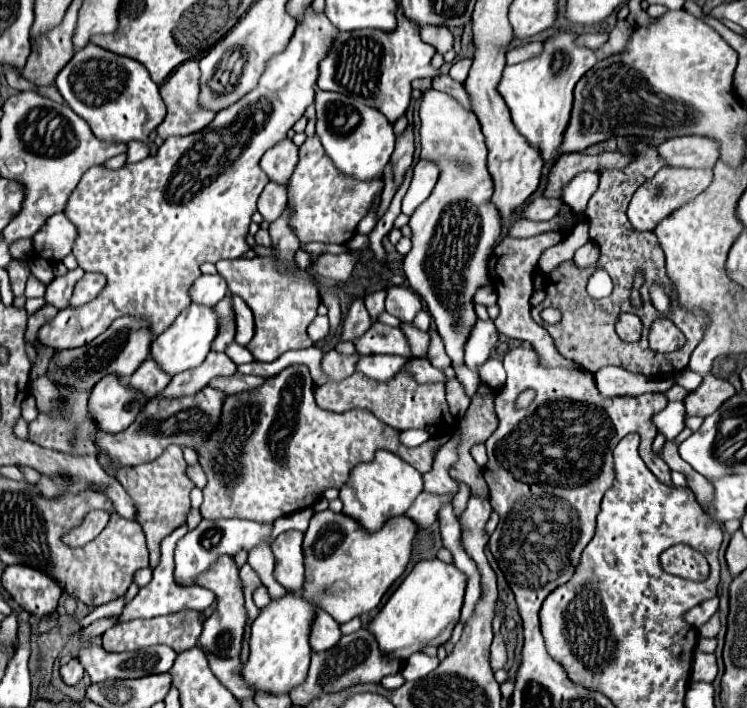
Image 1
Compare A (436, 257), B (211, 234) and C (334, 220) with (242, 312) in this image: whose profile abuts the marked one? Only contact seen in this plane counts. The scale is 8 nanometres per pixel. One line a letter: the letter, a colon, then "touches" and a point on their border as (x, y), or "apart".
A: apart
B: apart
C: apart

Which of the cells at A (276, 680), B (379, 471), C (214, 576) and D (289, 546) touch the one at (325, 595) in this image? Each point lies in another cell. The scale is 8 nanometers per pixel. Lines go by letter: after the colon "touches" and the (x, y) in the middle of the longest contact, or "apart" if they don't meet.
A: touches (308, 600)
B: touches (360, 524)
C: apart
D: touches (303, 562)

